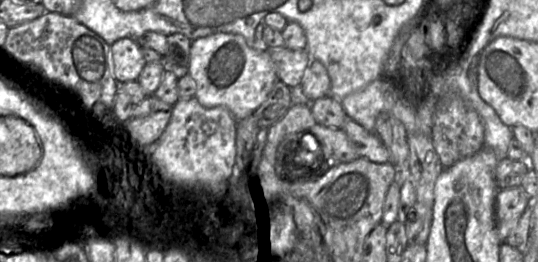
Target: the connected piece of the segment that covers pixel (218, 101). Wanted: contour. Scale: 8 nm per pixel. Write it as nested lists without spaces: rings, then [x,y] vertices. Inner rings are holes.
[[[215,33],[192,40],[188,73],[196,83],[195,97],[206,107],[227,108],[237,121],[253,114],[278,80],[264,46],[250,46],[239,34]]]

